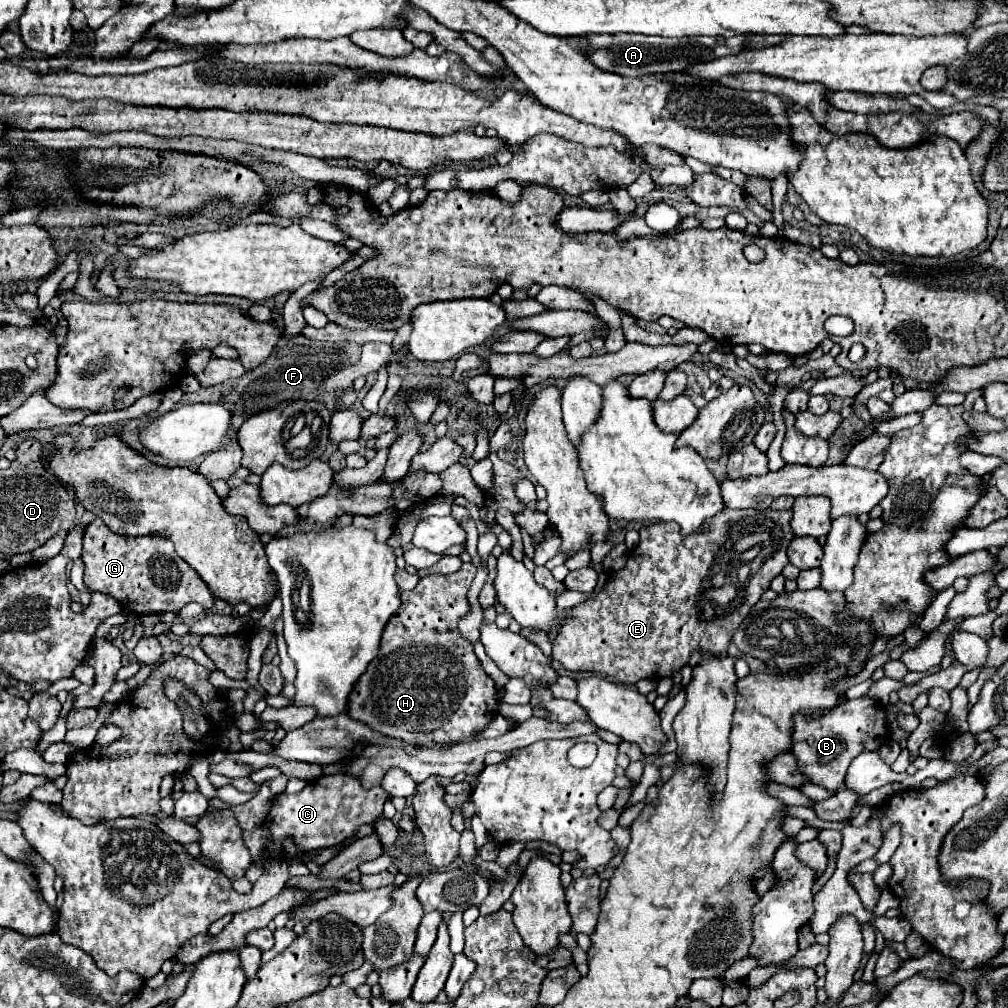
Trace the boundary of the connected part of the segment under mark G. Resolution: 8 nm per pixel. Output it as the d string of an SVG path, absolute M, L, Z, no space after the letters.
M99 517L87 525L83 535L83 563L85 563L85 587L115 597L127 613L167 613L177 611L187 603L201 603L205 611L211 611L215 597L203 579L193 571L179 555L175 555L173 543L165 537L139 537L129 539L113 533Z

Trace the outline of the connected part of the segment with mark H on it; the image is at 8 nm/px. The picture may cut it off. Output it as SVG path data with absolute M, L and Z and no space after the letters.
M463 563L463 567L451 575L421 577L415 589L399 593L401 605L385 625L379 653L349 695L349 717L393 737L405 735L407 739L407 735L425 735L423 741L455 743L469 739L469 735L477 735L477 731L481 731L481 727L499 713L499 691L495 681L481 669L481 663L473 653L473 645L461 637L457 629L459 619L469 613L467 591L475 573L477 569L471 563Z

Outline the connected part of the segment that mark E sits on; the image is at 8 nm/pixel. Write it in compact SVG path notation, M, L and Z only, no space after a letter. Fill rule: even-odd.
M723 509L705 521L701 533L693 535L681 535L673 521L641 527L641 541L627 553L625 567L611 571L601 593L567 613L565 625L553 641L553 659L575 673L599 673L623 685L635 685L639 679L671 677L673 671L687 665L693 651L725 653L743 615L789 563L787 547L795 537L791 517L793 509ZM731 569L735 569L735 585L729 581Z

